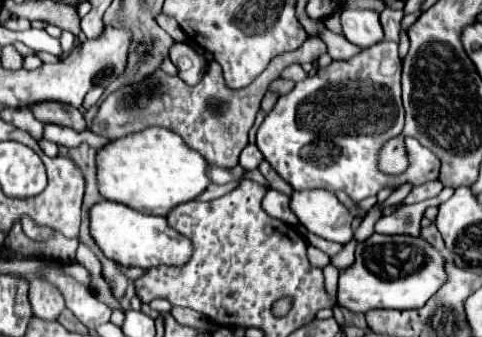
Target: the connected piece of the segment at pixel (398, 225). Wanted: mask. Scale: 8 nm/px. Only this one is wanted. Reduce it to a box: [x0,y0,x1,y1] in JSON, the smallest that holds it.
[375,187,453,235]

